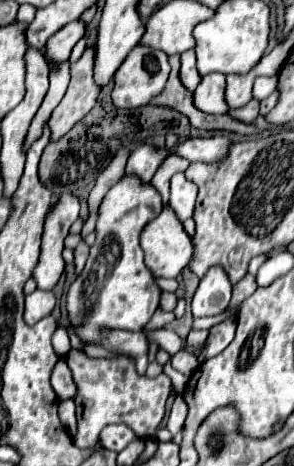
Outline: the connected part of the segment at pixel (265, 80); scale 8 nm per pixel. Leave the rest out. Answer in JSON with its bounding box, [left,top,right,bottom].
[254,75,278,101]

